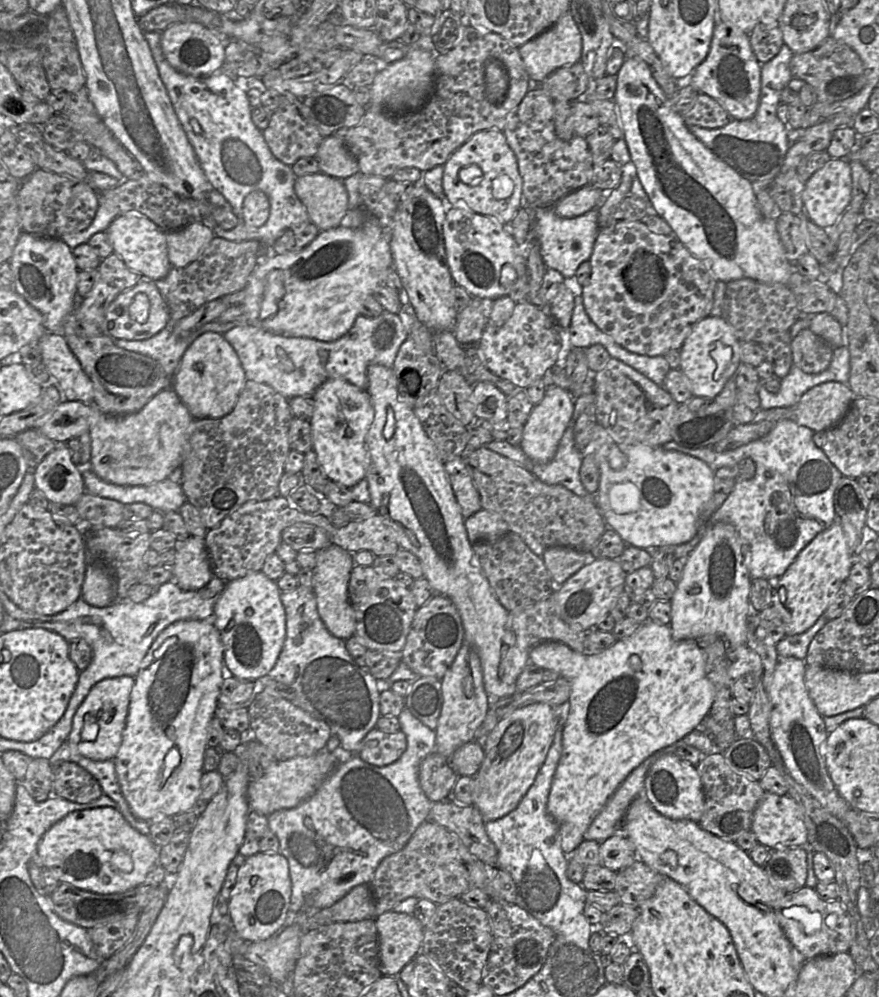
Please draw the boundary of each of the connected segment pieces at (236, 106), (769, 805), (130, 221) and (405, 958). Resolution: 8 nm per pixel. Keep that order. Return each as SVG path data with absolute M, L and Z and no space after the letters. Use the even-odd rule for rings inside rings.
M145 32L145 39L156 63L160 79L162 80L170 97L175 113L192 145L198 162L213 189L207 193L208 201L216 207L232 208L238 219L238 224L231 230L224 230L218 226L210 226L216 237L229 241L258 241L265 248L271 248L281 235L289 230L309 223L310 218L305 205L301 202L294 190L297 178L292 166L279 161L269 149L263 133L251 119L252 107L247 93L239 88L225 73L216 72L206 77L193 77L175 70L165 59L161 49L161 32ZM252 191L264 192L270 201L270 215L267 222L261 227L252 227L244 221L243 201Z
M765 792L753 812L751 831L768 849L802 847L808 842L801 809L788 794Z
M134 213L118 215L106 230L113 251L129 269L143 278L157 281L167 276L172 268L168 258L167 232L163 231L148 217Z
M393 910L376 918L379 968L383 976L396 976L422 950L424 927L413 914Z

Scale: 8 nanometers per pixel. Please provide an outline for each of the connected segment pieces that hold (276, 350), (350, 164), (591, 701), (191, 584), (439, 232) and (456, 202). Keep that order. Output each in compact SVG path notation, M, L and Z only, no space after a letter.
M384 310L377 317L359 315L351 329L332 342L275 334L249 324L240 324L224 333L223 336L236 351L247 380L269 385L287 399L291 399L296 396L312 396L320 385L331 378L342 378L367 391L367 368L371 364L393 368L397 353L402 343L409 337L409 332L403 325L399 314Z
M333 135L324 137L315 157L320 172L331 177L345 179L359 172L357 161L346 144Z
M646 621L631 636L617 640L603 652L591 655L579 653L561 642L544 642L536 645L529 652L529 662L544 669L552 670L566 678L571 685L571 694L567 705L567 719L563 729L563 749L558 763L547 802L547 811L557 822L560 833L562 851L570 856L584 841L584 835L595 817L603 810L621 783L644 760L655 752L674 744L694 730L708 714L714 700L714 686L706 675L706 653L695 640L676 640L673 638L669 625Z
M189 536L184 541L177 541L176 557L173 564L173 580L183 590L199 590L206 586L213 578L209 554L206 548L205 538Z
M415 182L411 191L406 193L397 206L391 225L392 238L390 248L396 269L410 304L413 306L417 318L432 332L453 330L458 310L455 306L454 286L443 235L445 211L441 199L432 194L422 182Z
M490 128L474 133L443 166L443 190L453 207L496 217L507 226L523 206L523 181L517 157L503 131Z

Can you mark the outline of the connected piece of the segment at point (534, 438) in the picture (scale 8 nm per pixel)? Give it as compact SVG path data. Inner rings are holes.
M557 385L547 387L543 400L534 405L533 410L524 425L520 447L526 456L535 463L548 463L553 459L559 442L572 423L574 413L574 398L566 390Z

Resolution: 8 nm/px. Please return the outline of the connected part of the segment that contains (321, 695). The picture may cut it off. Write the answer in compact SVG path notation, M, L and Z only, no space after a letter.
M298 585L292 591L281 591L280 599L286 613L286 635L281 653L268 677L291 687L296 693L296 705L315 719L326 723L340 740L343 753L357 754L365 736L380 718L381 684L367 669L359 667L348 653L345 640L333 636L321 620L312 587Z

